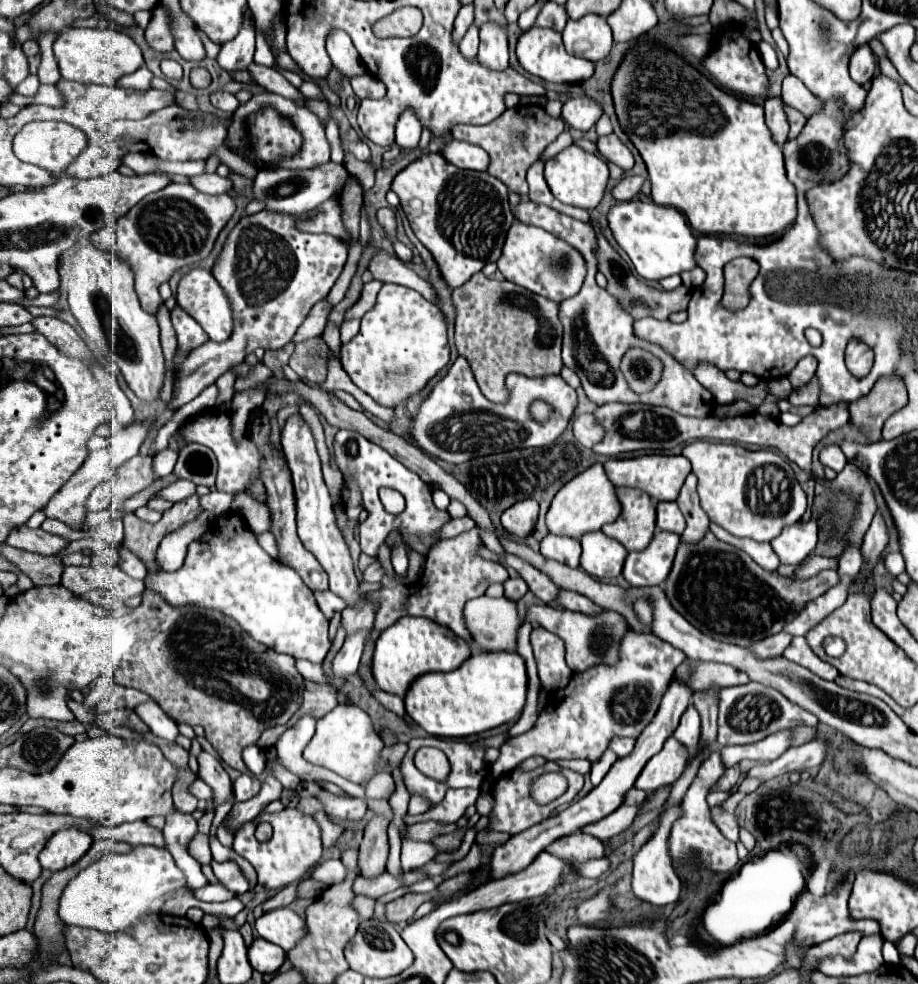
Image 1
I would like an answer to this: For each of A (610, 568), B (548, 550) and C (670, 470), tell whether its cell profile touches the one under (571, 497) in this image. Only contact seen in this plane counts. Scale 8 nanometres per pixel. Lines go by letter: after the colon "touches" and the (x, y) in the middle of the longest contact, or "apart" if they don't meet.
A: touches (589, 531)
B: touches (563, 535)
C: touches (607, 475)

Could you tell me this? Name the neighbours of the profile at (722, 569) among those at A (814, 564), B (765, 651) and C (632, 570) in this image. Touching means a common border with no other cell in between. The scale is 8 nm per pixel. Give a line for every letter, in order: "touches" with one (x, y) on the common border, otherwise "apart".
A: touches (814, 575)
B: touches (766, 637)
C: touches (672, 563)

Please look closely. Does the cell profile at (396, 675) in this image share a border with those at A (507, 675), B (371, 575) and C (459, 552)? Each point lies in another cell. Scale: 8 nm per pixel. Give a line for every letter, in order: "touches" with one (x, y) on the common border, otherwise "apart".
A: touches (434, 672)
B: apart
C: touches (433, 621)

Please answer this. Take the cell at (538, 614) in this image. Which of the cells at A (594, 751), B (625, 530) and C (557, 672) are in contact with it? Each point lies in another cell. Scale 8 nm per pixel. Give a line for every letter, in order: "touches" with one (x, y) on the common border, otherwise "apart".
A: touches (606, 662)
B: apart
C: touches (564, 646)

